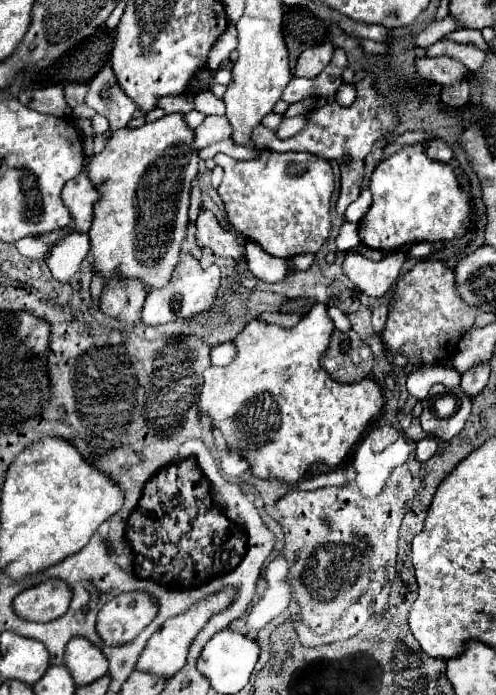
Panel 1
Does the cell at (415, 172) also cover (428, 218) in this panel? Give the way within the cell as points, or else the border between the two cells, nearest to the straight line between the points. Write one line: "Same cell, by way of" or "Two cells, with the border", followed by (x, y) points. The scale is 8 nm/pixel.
Same cell, by way of (417, 197)

